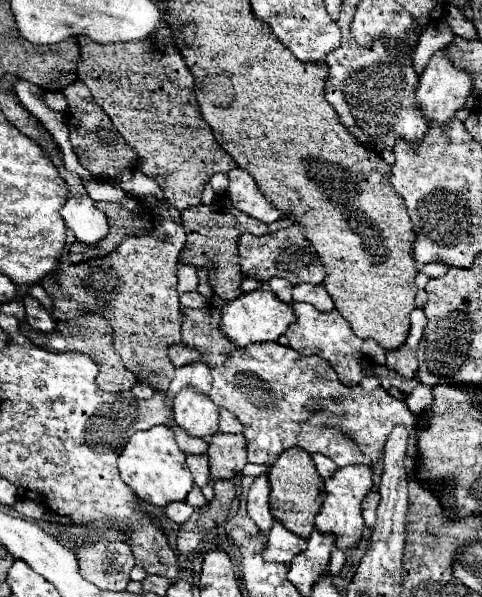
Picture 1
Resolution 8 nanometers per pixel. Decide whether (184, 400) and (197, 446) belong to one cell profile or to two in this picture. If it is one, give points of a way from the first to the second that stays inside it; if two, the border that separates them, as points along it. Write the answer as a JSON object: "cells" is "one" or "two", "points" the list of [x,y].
{"cells":"two","points":[[173,419],[190,436],[203,438]]}

